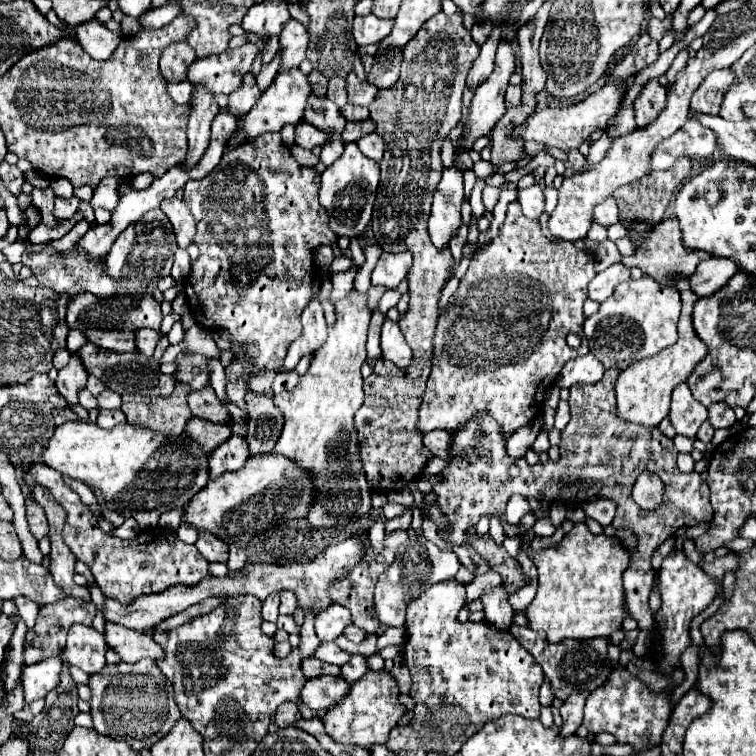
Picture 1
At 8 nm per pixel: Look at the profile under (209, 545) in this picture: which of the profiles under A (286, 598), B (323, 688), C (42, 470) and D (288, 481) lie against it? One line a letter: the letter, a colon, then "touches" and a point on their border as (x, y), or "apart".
A: apart
B: apart
C: touches (201, 554)
D: touches (215, 534)

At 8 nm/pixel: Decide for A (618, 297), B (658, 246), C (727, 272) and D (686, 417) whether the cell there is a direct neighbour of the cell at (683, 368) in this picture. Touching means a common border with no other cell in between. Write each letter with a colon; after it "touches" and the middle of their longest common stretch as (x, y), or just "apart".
A: touches (676, 326)
B: touches (678, 272)
C: touches (692, 287)
D: touches (671, 395)

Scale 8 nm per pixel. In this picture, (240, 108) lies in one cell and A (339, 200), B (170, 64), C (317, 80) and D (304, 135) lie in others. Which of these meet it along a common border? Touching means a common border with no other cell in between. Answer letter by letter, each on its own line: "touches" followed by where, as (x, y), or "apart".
A: apart
B: apart
C: apart
D: apart

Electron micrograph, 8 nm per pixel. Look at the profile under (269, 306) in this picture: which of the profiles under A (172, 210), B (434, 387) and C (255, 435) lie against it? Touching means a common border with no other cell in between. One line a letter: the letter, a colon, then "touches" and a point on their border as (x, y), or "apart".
A: touches (192, 216)
B: apart
C: touches (245, 400)

